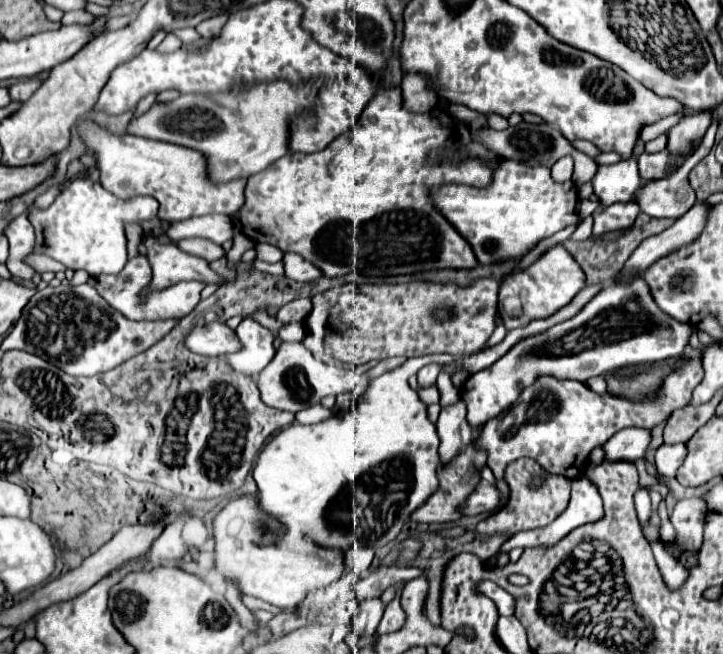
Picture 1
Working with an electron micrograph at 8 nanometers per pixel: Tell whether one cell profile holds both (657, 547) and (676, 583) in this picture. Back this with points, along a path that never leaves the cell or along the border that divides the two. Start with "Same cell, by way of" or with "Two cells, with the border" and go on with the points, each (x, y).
Same cell, by way of (667, 565)

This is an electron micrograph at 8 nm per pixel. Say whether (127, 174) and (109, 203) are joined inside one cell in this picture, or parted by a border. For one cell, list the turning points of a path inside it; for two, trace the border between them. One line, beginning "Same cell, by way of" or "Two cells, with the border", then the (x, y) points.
Two cells, with the border (100, 182), (109, 192), (122, 199), (129, 199), (136, 195), (149, 195), (157, 199), (159, 203), (157, 218)

